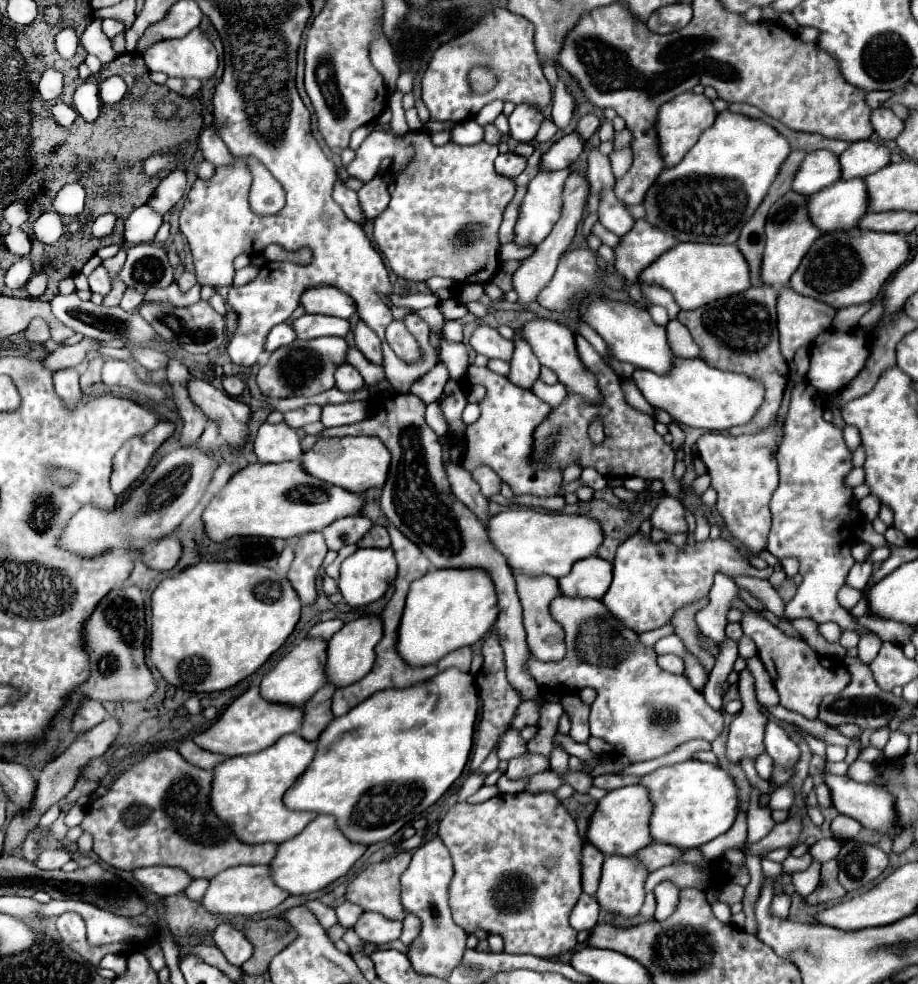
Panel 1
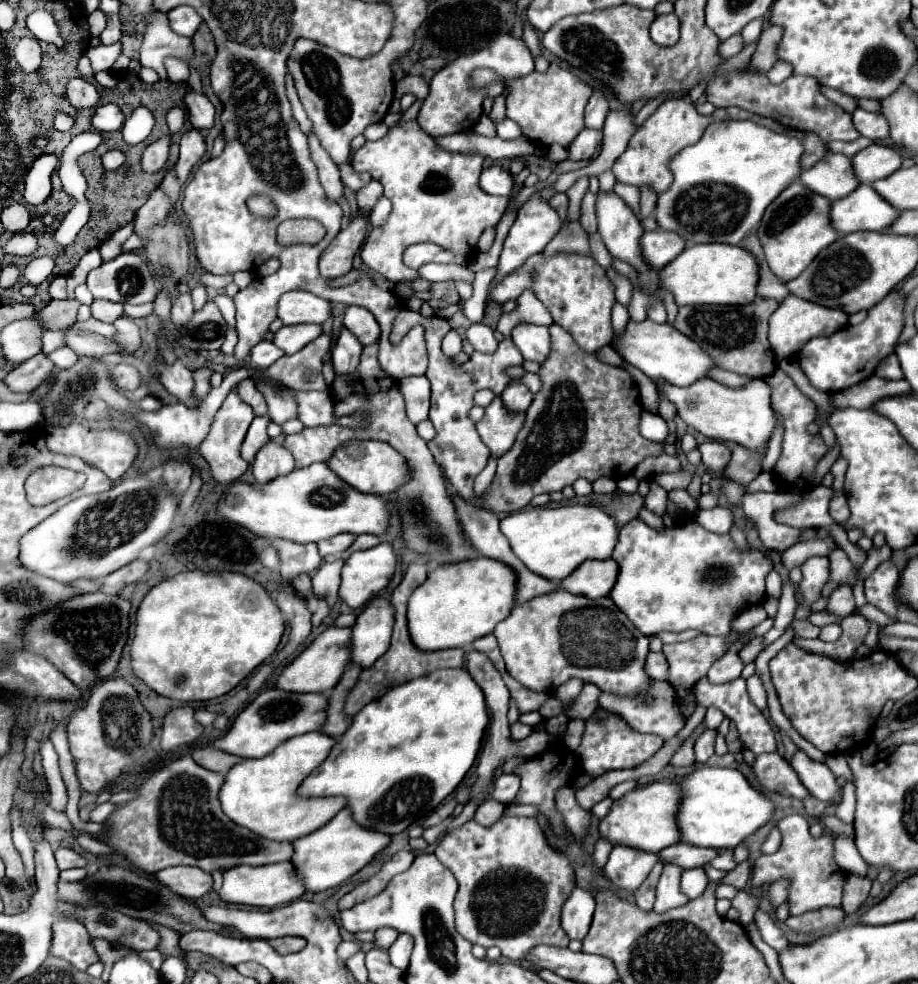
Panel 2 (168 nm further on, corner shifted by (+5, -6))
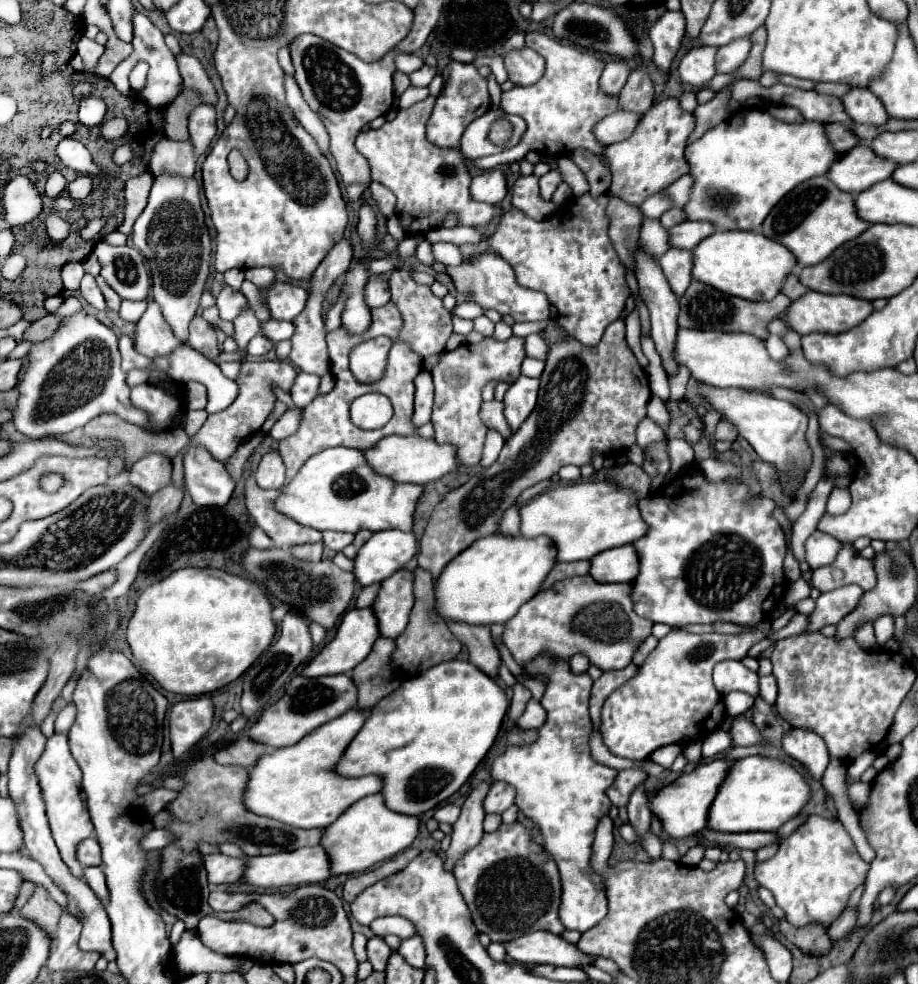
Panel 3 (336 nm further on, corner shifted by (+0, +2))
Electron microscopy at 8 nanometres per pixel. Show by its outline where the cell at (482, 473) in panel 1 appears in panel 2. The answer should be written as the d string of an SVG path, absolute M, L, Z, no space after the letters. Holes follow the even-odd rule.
M429 317L429 319L423 319L421 325L427 327L425 329L425 343L427 343L427 353L429 353L429 369L425 375L431 381L429 419L437 431L435 439L427 445L435 457L437 465L443 469L445 477L457 489L457 493L465 499L475 499L477 495L473 491L473 481L479 475L479 471L483 471L483 467L487 465L487 457L491 453L487 447L483 447L483 443L475 431L475 423L467 417L469 409L473 407L473 393L483 387L491 387L493 393L501 395L501 391L511 381L511 377L505 375L505 367L523 365L523 357L511 339L503 339L493 355L485 355L485 353L475 351L467 363L463 363L461 367L451 367L449 357L445 357L441 351L441 339L449 327L447 321L441 317Z

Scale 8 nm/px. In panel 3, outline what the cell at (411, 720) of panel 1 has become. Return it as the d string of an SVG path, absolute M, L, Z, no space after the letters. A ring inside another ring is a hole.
M460 659L444 661L420 675L406 679L394 693L380 699L364 727L344 751L336 771L346 777L382 777L382 795L392 811L404 815L422 815L456 793L472 775L476 765L484 759L484 755L496 741L508 705L510 701L504 689L476 665Z

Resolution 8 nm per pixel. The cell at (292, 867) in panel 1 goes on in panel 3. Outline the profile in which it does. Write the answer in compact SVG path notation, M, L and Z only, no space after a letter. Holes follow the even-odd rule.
M382 793L368 795L348 807L332 825L326 827L322 847L328 851L334 875L352 875L370 869L372 865L394 857L408 849L418 835L418 817L400 815L386 807Z

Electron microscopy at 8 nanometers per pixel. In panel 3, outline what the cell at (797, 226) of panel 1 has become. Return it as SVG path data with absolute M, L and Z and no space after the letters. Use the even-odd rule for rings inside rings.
M820 175L794 187L784 199L780 199L764 219L760 231L766 237L776 239L784 247L788 247L796 255L798 265L806 267L822 263L824 259L828 259L828 255L832 255L836 247L844 245L850 239L856 239L868 227L870 223L862 221L856 213L854 195L840 191L826 175Z

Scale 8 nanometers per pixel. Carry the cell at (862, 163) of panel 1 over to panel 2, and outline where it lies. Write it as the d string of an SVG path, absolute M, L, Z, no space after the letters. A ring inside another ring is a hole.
M873 143L865 147L863 151L859 151L851 159L851 163L853 163L853 171L859 183L873 183L897 171L901 167L901 157L895 149Z

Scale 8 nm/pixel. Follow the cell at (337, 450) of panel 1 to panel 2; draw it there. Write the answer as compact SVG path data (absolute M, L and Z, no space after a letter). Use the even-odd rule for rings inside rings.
M349 441L333 451L333 455L327 459L327 467L331 467L331 471L335 471L339 479L355 487L357 491L375 493L375 495L393 493L397 487L401 487L407 481L409 475L403 455L399 455L385 441Z

